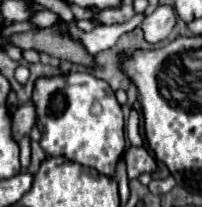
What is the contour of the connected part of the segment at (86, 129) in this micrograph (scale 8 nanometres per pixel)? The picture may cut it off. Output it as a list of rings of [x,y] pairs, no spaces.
[[[88,72],[40,76],[34,82],[32,104],[36,106],[36,126],[42,134],[40,146],[48,156],[66,156],[104,176],[114,176],[126,148],[126,138],[122,108],[106,80]]]

